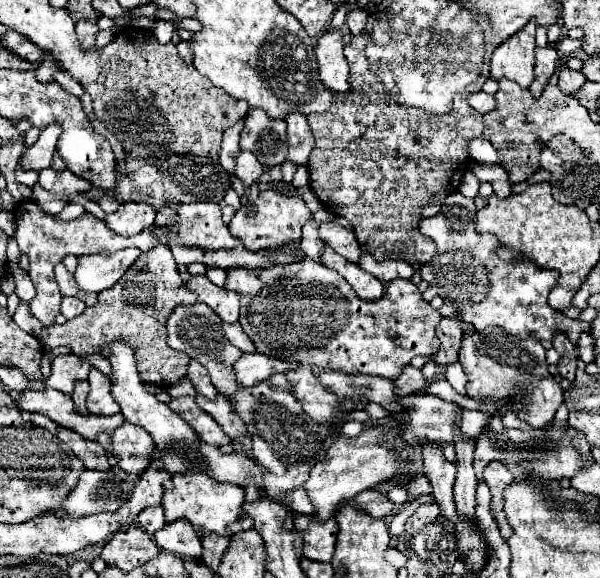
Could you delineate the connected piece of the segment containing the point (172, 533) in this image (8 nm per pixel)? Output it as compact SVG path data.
M176 519L172 523L166 523L160 531L154 533L154 541L166 553L172 553L178 557L198 559L202 555L200 537L192 529L190 521L186 521L186 519Z

